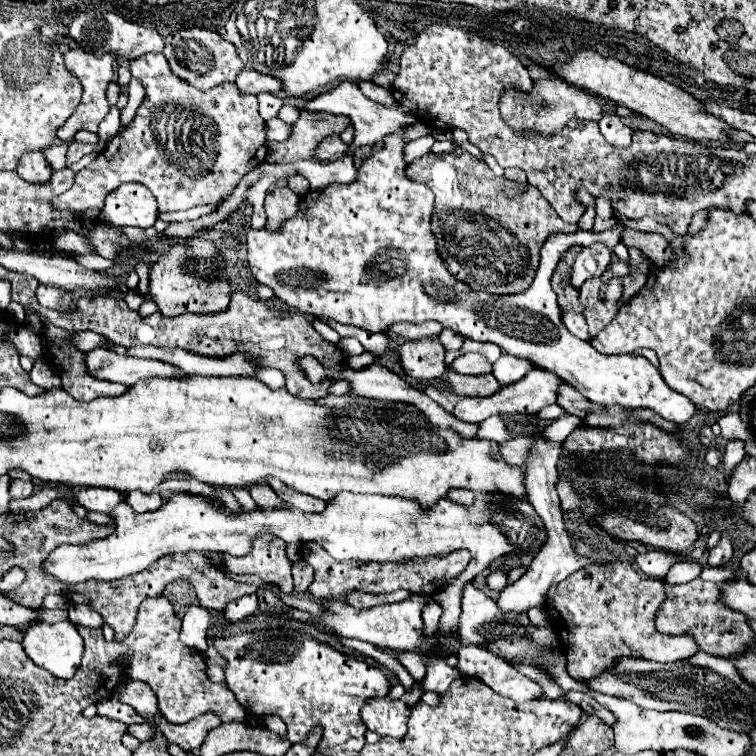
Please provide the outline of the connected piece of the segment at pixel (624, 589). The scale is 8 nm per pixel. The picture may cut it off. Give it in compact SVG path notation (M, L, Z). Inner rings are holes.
M614 561L608 565L588 565L550 589L550 623L560 637L566 653L566 669L576 681L590 681L612 667L622 657L652 659L658 663L674 663L698 653L692 635L662 635L654 627L654 615L664 601L664 583L638 575L628 561Z

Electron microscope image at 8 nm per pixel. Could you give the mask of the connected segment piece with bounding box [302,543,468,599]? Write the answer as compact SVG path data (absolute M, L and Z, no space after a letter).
M304 543L302 555L310 561L310 565L316 571L316 577L314 577L312 585L308 587L308 591L314 597L320 597L320 599L340 597L348 591L364 591L364 593L380 595L380 593L392 593L396 589L406 589L406 591L416 593L416 595L432 595L434 591L444 589L446 579L460 575L464 571L466 563L468 563L468 555L462 553L462 551L456 551L448 557L442 557L442 559L418 561L414 565L412 563L410 565L398 565L398 563L338 563L316 543Z

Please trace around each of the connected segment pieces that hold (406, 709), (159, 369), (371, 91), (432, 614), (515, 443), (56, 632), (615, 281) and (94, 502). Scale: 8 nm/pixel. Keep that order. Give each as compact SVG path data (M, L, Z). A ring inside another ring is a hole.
M414 683L414 687L408 689L400 699L390 699L388 695L370 699L360 711L364 725L378 735L402 739L406 735L408 715L420 701L422 693L424 689L420 687L420 683Z
M92 349L84 353L84 363L88 367L88 375L96 379L104 379L110 383L122 383L126 387L132 387L140 379L148 377L180 377L184 375L176 367L170 367L162 361L152 359L134 359L134 357L122 357L110 349Z
M360 81L358 87L360 87L364 95L371 98L373 101L387 106L395 103L391 89L372 85L372 83L368 83L368 81Z
M430 599L426 605L424 605L424 625L426 625L426 631L436 631L438 627L438 621L440 621L440 615L442 615L442 607L440 603L436 603L436 599Z
M520 435L520 437L514 437L514 439L508 439L508 441L500 443L498 453L508 465L514 465L514 467L518 465L520 467L524 463L532 443L534 443L534 439L530 435Z
M68 619L54 625L30 625L26 629L22 647L36 665L48 669L60 679L70 679L74 675L84 653L84 641L76 625Z
M593 277L580 287L580 303L588 323L590 339L594 339L602 331L602 327L608 325L618 313L617 301L622 292L623 284L619 278L613 278L603 285L600 277Z
M68 487L72 491L72 495L76 497L76 501L84 507L84 509L92 509L92 511L100 511L100 513L108 513L110 509L114 509L114 505L118 505L122 501L122 497L118 495L118 491L114 489L94 489L94 487Z

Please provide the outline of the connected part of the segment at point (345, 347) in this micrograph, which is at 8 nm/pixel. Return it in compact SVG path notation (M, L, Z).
M342 339L338 347L340 347L346 355L360 355L360 353L364 353L364 347L360 345L358 339Z

